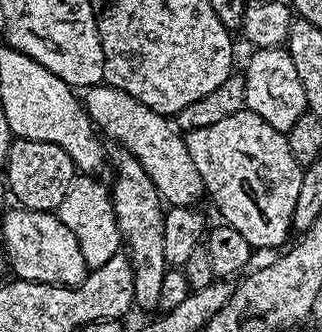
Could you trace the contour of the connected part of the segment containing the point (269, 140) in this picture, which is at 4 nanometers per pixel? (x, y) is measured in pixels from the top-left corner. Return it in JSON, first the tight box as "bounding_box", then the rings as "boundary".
{"bounding_box":[185,110,303,248],"boundary":[[[243,110],[207,128],[195,128],[185,137],[187,154],[203,178],[205,195],[214,199],[220,215],[254,248],[278,248],[292,236],[293,211],[300,195],[303,165],[292,158],[286,136],[256,113]]]}

